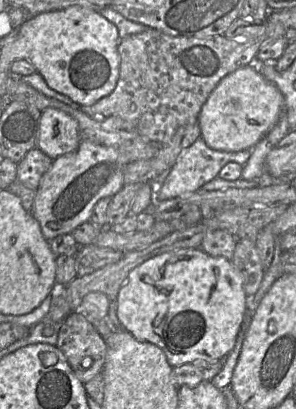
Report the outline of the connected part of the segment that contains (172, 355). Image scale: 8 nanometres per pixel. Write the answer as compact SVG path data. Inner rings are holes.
M201 248L164 252L139 264L129 272L116 301L117 316L123 328L139 341L159 346L172 367L196 360L223 359L235 346L247 308L242 276L232 260L211 256Z

